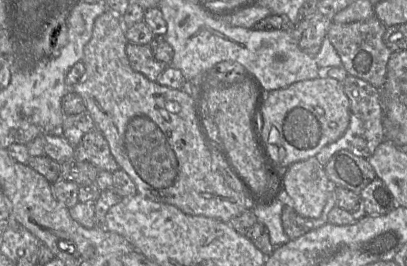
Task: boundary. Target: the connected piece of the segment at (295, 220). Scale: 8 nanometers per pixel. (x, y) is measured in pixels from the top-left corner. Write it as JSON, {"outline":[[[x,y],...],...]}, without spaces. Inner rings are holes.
{"outline":[[[332,186],[332,190],[329,192],[329,197],[321,216],[317,219],[304,218],[296,213],[287,194],[287,200],[284,202],[281,214],[282,226],[285,234],[290,240],[295,240],[309,231],[322,227],[328,223],[328,214],[335,206],[335,196]]]}

